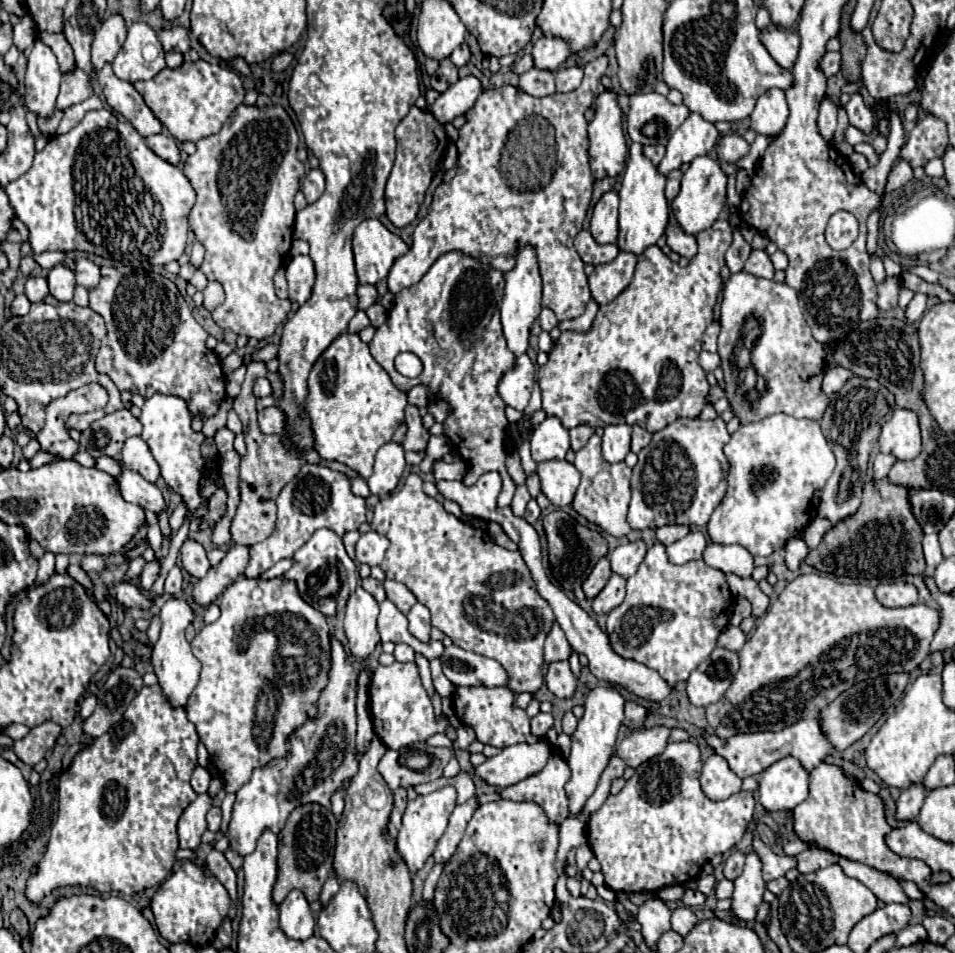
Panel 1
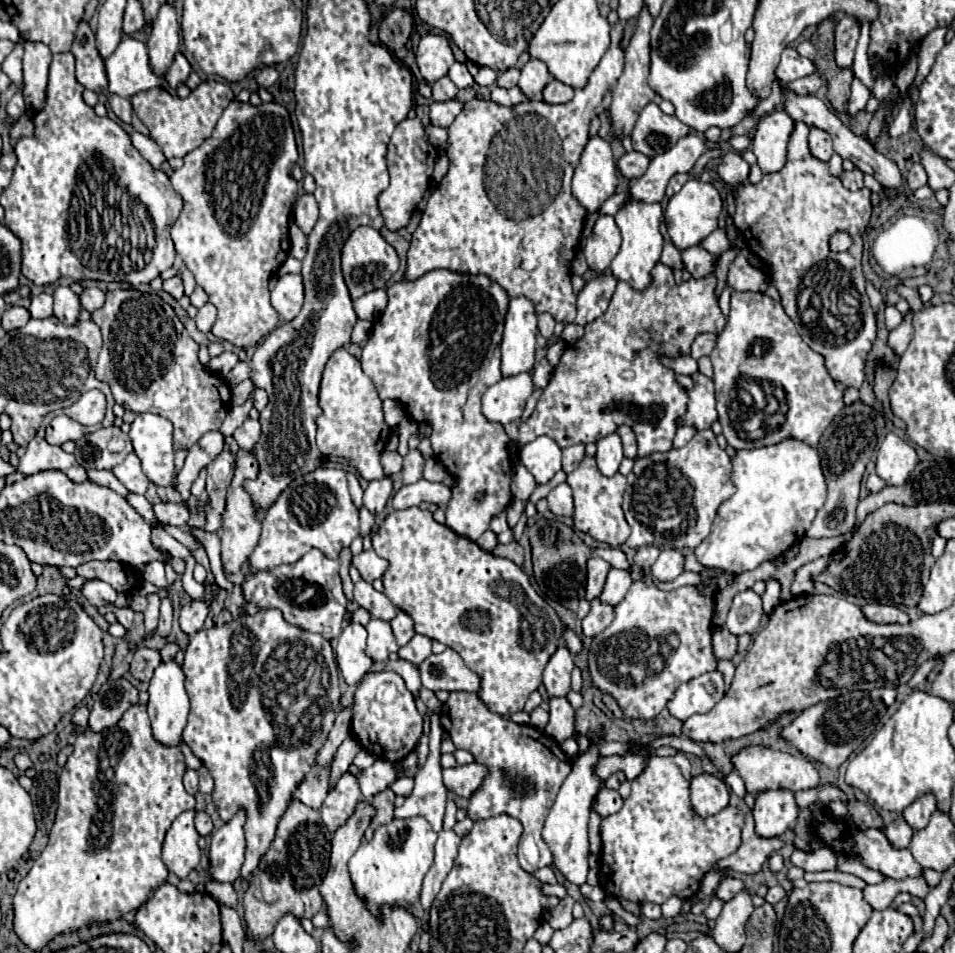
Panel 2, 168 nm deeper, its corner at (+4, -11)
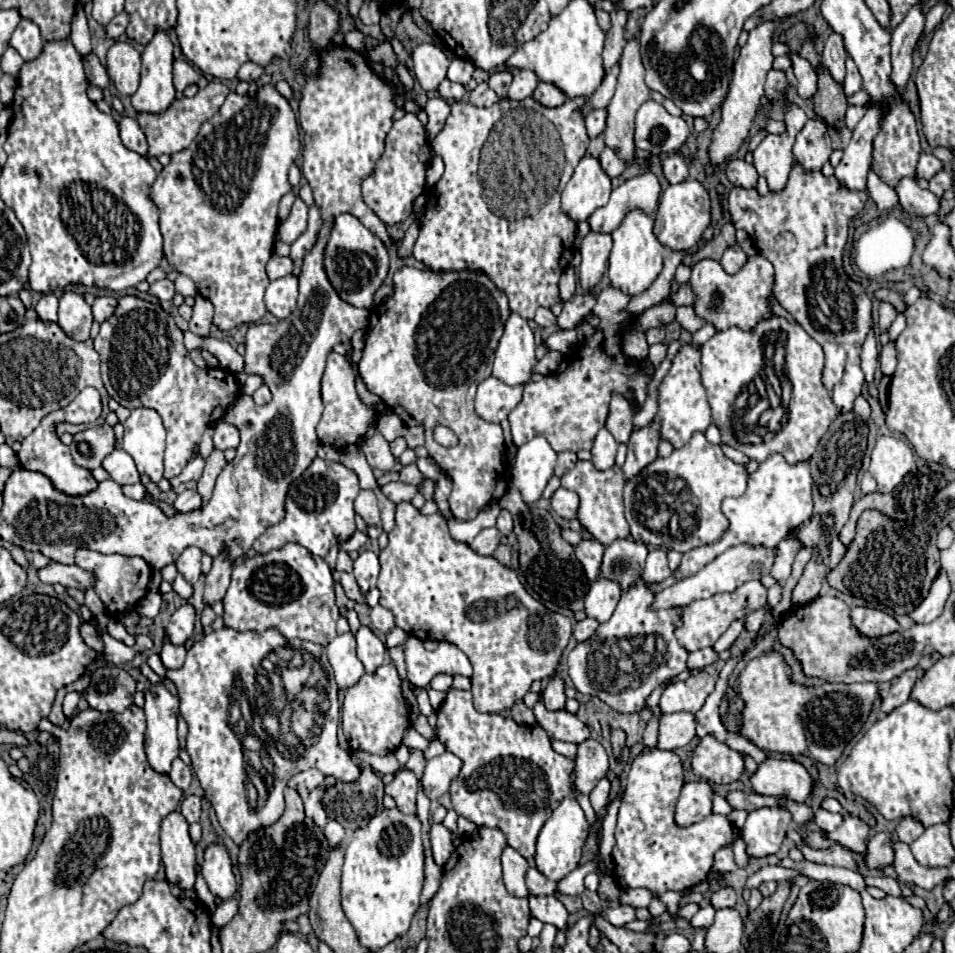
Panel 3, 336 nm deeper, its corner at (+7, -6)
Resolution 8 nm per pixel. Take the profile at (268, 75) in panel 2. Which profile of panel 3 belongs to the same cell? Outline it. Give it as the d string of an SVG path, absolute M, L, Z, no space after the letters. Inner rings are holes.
M246 62L240 66L238 70L238 80L244 80L244 82L252 82L252 80L258 80L258 76L264 72L262 66L256 66L254 62Z

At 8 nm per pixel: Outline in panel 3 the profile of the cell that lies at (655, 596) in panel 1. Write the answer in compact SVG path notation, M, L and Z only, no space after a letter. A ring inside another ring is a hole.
M646 584L626 590L606 624L600 624L588 642L578 644L568 656L568 674L578 692L598 696L618 712L638 712L654 688L686 670L688 652L676 642L674 628L680 608L648 610L654 594Z

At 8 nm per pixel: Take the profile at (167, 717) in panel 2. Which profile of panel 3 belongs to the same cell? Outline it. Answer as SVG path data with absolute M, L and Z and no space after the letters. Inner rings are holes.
M152 686L146 694L146 758L154 772L168 774L172 760L178 758L178 698L172 696L164 686Z

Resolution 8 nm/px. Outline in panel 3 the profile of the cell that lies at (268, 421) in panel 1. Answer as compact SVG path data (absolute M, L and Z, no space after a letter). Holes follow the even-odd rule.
M222 420L214 426L214 448L228 450L228 448L236 448L238 442L240 442L240 434L236 426L228 426Z

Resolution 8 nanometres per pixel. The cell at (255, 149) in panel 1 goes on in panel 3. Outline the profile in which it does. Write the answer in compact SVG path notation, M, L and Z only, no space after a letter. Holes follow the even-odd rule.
M274 84L260 86L254 98L230 92L222 108L202 124L196 140L170 156L170 164L162 168L150 188L150 198L160 210L164 256L176 272L192 278L200 296L214 304L214 324L220 330L260 322L266 314L264 292L270 284L266 262L272 256L278 230L278 202L292 190L288 184L288 168L294 164L298 152L296 116Z

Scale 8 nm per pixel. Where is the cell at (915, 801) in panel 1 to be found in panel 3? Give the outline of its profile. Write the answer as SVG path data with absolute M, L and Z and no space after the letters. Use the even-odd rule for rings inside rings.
M878 832L874 838L870 838L866 852L864 852L864 866L870 870L884 870L892 864L892 834Z

